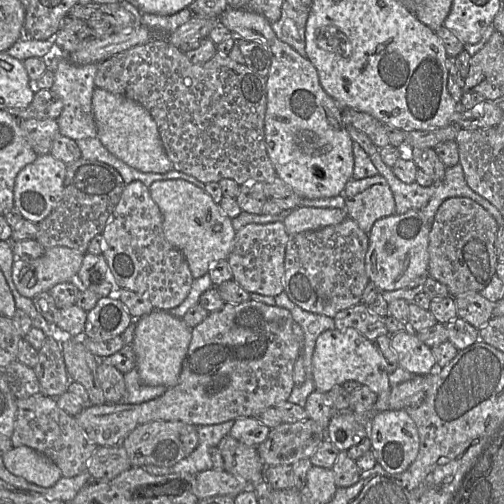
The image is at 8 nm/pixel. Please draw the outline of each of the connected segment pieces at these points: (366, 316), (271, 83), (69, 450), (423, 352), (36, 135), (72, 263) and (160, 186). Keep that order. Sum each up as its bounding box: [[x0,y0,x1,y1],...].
[[333,303,389,342],[220,8,354,199],[11,393,99,477],[391,332,436,375],[20,119,60,155],[13,246,84,299],[148,179,236,279]]

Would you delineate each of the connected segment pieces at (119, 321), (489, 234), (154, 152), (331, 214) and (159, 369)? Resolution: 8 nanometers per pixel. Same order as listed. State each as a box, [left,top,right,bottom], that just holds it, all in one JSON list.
[[84,297,133,342],[428,197,499,297],[92,88,173,174],[283,207,348,236],[131,309,192,388]]

